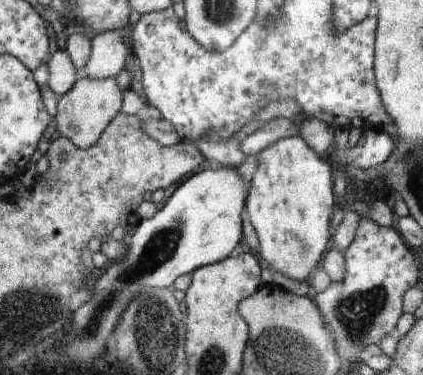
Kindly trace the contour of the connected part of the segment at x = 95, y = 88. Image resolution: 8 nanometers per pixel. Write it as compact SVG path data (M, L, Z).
M80 75L68 93L58 97L57 113L53 118L56 135L69 139L76 147L87 150L92 147L110 122L120 113L123 91L116 78L90 79Z

